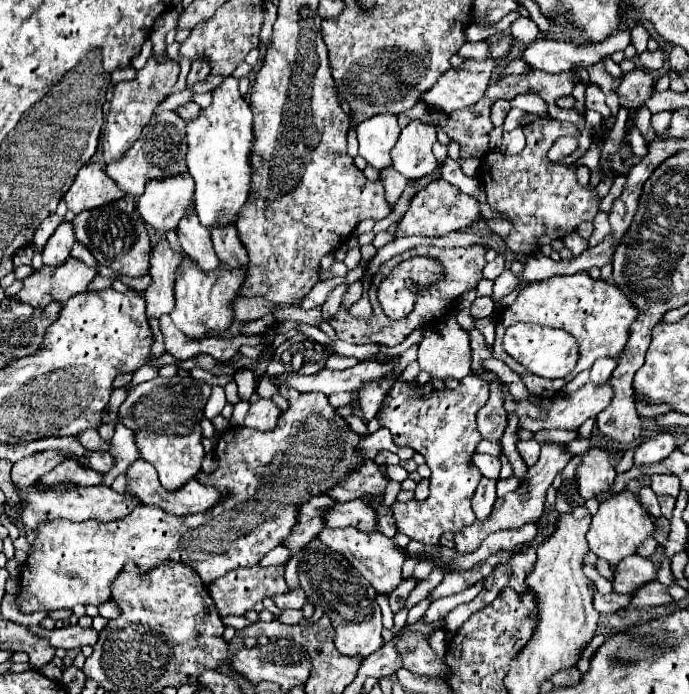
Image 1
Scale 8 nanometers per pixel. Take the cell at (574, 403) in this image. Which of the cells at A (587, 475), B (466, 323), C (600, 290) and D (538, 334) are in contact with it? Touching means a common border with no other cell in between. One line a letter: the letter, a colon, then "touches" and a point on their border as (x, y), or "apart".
A: apart
B: apart
C: touches (549, 398)
D: apart

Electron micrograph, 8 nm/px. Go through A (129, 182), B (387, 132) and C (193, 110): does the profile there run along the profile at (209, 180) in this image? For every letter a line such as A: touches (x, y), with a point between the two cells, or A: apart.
A: touches (187, 147)
B: apart
C: touches (196, 117)

